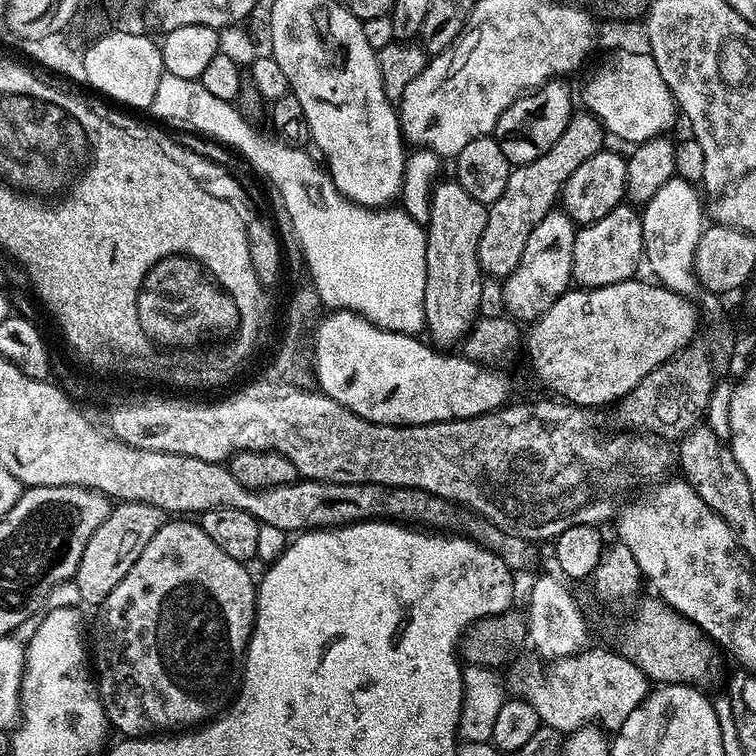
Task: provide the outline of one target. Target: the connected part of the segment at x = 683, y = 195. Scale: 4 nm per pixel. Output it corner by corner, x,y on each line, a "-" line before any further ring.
673,178
658,190
642,210
640,225
644,231
644,256
646,264
656,271
655,279
672,292
688,294
695,287
694,261
696,247
706,227
706,212
702,207
702,196
691,183

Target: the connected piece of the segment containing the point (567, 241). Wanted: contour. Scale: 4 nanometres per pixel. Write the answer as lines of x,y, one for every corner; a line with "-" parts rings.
563,211
548,212
530,238
526,238
526,250
522,250
518,266
503,281
502,288
512,288
512,300
528,300
528,304
532,304
532,312
528,312
528,316
533,316
536,321
552,309
552,304
569,291
573,283
572,255
577,231
571,227
573,225

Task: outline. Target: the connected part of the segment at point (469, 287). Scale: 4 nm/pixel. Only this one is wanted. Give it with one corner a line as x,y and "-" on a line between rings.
457,182
439,184
431,191
431,208
426,225
428,245
424,323
427,335
432,335
444,344
456,346
476,324
476,311
484,296
485,277
480,266
480,239
486,230
488,208
482,202
475,201

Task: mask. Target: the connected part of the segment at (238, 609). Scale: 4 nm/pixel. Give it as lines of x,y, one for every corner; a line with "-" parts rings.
165,522
154,534
154,538
142,550
138,562
126,574
109,594
102,605
104,611
104,625
100,632
100,649
94,652
94,668
98,673
98,691
100,700
104,703
104,711
108,713
108,722
113,729
116,728
124,738
156,738
159,732
172,732
175,728
188,728
191,724
203,725
213,718
221,715
224,703
235,701
241,687
242,677
245,673
246,657
249,653
250,641
257,625
258,584
247,572
241,561
230,558
226,550
222,550
207,536
199,523
186,524
178,529
172,522

